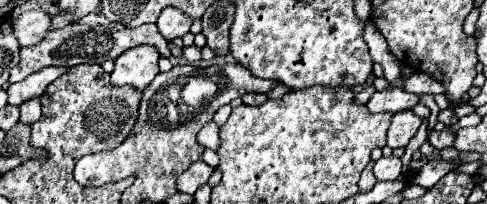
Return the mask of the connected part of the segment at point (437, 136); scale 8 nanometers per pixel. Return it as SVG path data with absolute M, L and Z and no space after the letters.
M445 128L445 130L441 130L441 132L431 130L431 144L433 144L437 150L447 148L447 146L453 146L453 140L455 140L455 134L453 134L449 128Z

